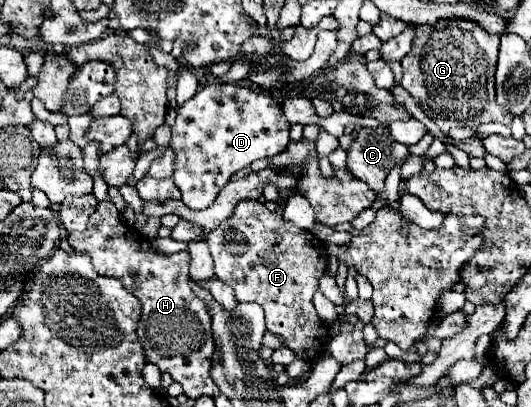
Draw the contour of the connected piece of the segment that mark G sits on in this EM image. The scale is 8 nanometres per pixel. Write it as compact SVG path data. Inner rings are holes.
M464 18L438 20L434 26L416 26L412 50L402 58L404 76L400 84L444 134L456 126L456 116L466 116L464 120L470 126L484 124L482 120L512 120L512 114L496 104L494 72L498 42L500 36L490 36L476 22Z

